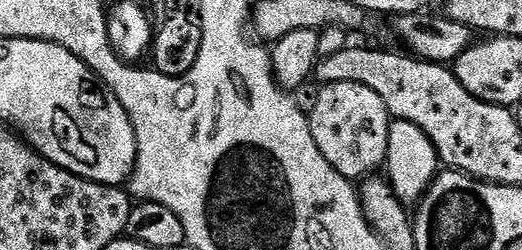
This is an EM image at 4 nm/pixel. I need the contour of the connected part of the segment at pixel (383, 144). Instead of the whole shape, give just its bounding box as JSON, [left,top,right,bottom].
[309,82,387,182]

